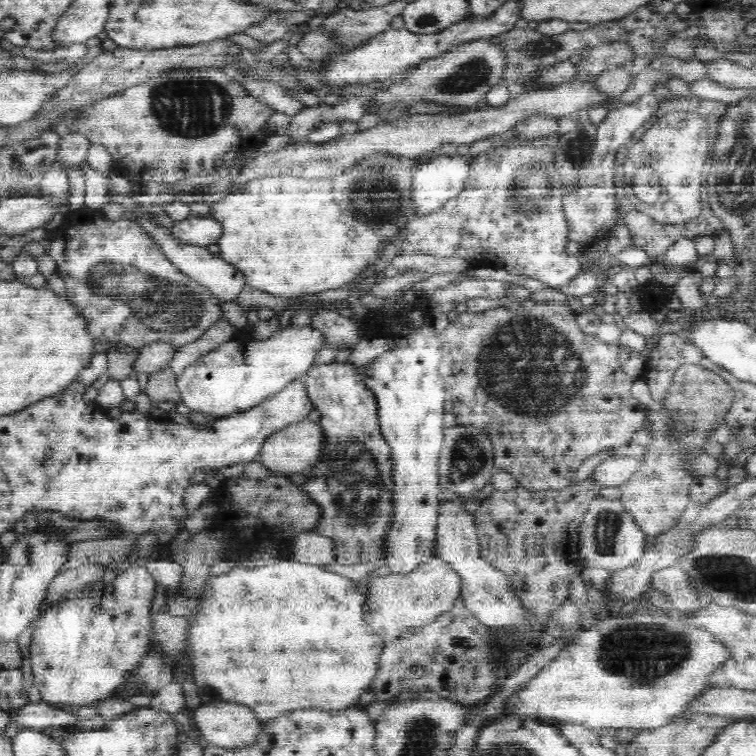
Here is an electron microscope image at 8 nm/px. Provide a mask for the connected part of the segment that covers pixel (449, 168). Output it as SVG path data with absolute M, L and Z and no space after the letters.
M428 155L415 169L413 200L417 214L426 215L458 196L466 188L470 173L467 155Z

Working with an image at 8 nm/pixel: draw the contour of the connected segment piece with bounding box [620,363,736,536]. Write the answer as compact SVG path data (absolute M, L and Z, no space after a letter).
M682 364L668 384L664 398L648 405L644 426L652 436L644 445L647 449L639 460L638 470L622 484L620 496L626 511L650 536L674 528L689 507L695 476L686 467L686 460L704 454L706 444L710 443L708 436L725 422L736 398L734 389L725 378L696 364Z

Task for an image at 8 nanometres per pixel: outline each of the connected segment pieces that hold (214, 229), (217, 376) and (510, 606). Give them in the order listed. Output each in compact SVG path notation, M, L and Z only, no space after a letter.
M192 216L186 221L176 223L172 227L172 233L186 244L194 244L200 247L208 247L220 242L224 236L222 222L208 216Z
M289 324L282 330L274 331L266 340L250 338L242 346L240 346L240 340L232 337L227 342L222 342L216 350L204 354L177 376L177 385L181 392L179 402L188 406L192 411L211 414L215 419L242 412L262 402L266 396L280 392L290 381L303 378L304 374L315 364L318 354L326 345L324 332L319 328L314 328L311 324L308 326Z
M452 500L446 502L441 501L437 528L437 547L435 550L437 550L438 557L453 564L453 567L461 572L461 576L464 576L464 592L462 592L461 597L465 599L473 613L479 617L482 624L492 627L505 627L506 624L514 624L516 622L531 622L526 609L522 609L522 607L518 605L518 599L516 599L514 593L512 593L506 575L502 574L500 571L496 571L496 569L490 567L488 563L480 558L480 545L478 535L476 534L474 519L472 514L462 506L462 502Z

